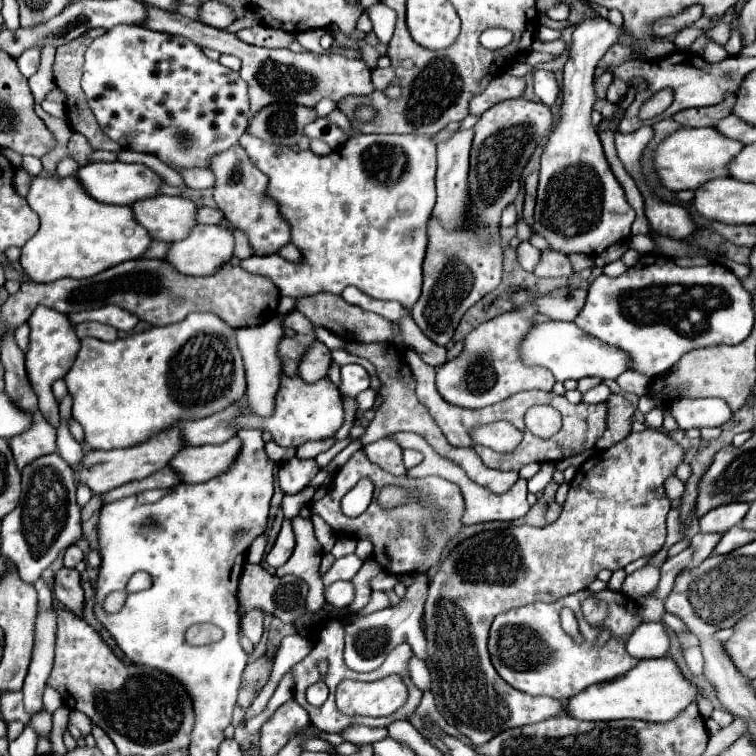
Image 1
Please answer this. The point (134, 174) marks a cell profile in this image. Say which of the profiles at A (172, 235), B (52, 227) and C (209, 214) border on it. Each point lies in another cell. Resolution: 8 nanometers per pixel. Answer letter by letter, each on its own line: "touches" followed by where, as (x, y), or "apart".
A: touches (143, 198)
B: touches (94, 198)
C: apart

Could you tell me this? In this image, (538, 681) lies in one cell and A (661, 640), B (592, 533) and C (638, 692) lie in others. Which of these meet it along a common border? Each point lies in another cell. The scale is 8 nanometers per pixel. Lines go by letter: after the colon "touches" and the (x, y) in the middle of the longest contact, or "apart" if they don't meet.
A: touches (629, 654)
B: touches (489, 654)
C: touches (602, 682)

